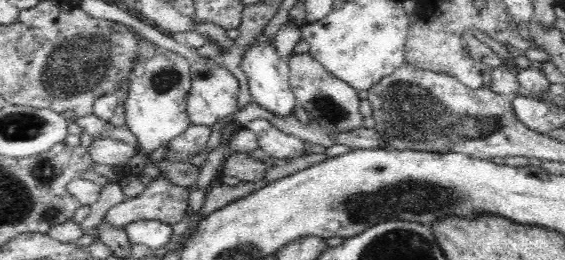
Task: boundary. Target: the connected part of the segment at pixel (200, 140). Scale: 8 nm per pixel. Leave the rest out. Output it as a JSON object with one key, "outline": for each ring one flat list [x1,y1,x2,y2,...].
{"outline":[[194,125,168,143,166,158,176,162,190,161,194,155,206,148,212,129,207,125]]}

